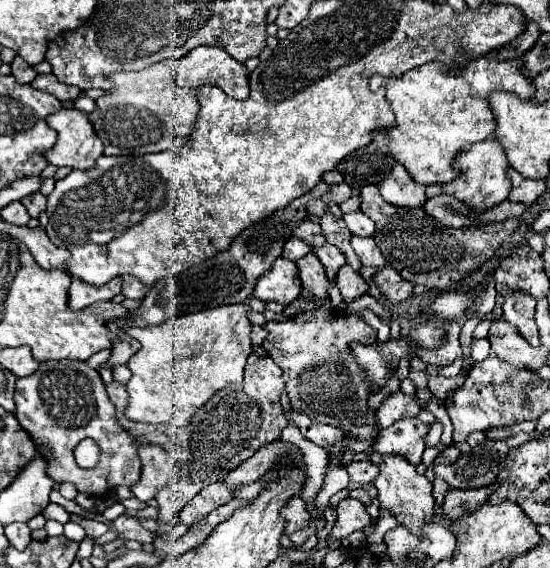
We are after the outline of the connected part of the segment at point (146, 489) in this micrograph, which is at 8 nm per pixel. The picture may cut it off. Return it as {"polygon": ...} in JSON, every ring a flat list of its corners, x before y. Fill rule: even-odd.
{"polygon":[[146,444,138,450,142,462,142,476,140,482,132,488,134,496,142,502,156,498,156,494,170,482,170,456,162,446]]}

